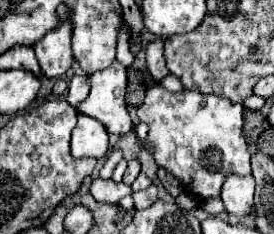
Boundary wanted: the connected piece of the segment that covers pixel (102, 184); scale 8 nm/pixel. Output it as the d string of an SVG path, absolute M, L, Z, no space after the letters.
M95 178L91 184L91 194L95 200L99 202L113 202L117 204L123 196L131 194L131 186L123 184L123 182L113 182L113 180L103 180L103 178Z

